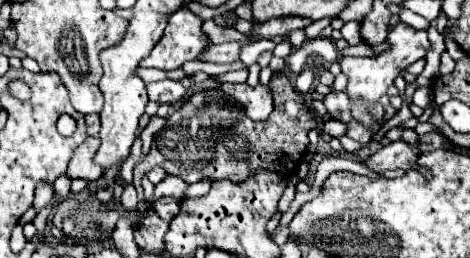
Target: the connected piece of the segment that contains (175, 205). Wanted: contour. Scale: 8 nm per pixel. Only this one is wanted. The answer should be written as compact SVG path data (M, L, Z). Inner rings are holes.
M163 197L155 203L155 211L157 215L163 219L163 221L171 221L175 215L177 215L177 209L179 209L181 201L179 199L173 199L173 197Z

